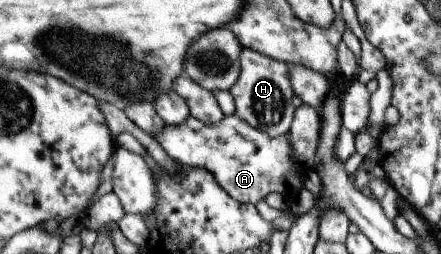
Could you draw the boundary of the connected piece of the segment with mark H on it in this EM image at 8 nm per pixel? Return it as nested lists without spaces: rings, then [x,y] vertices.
[[[243,46],[239,59],[238,79],[229,89],[234,103],[233,115],[246,121],[250,127],[264,131],[268,137],[287,136],[295,111],[291,103],[293,92],[288,78],[288,67]]]

